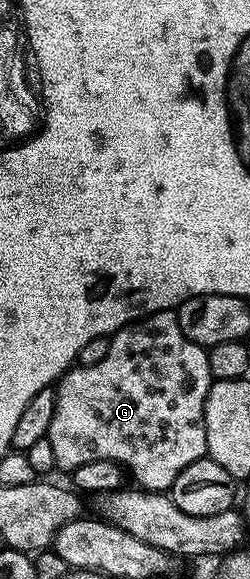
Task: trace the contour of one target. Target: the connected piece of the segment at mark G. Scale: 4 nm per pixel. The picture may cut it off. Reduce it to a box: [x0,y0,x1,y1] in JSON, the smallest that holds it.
[47,310,213,493]

